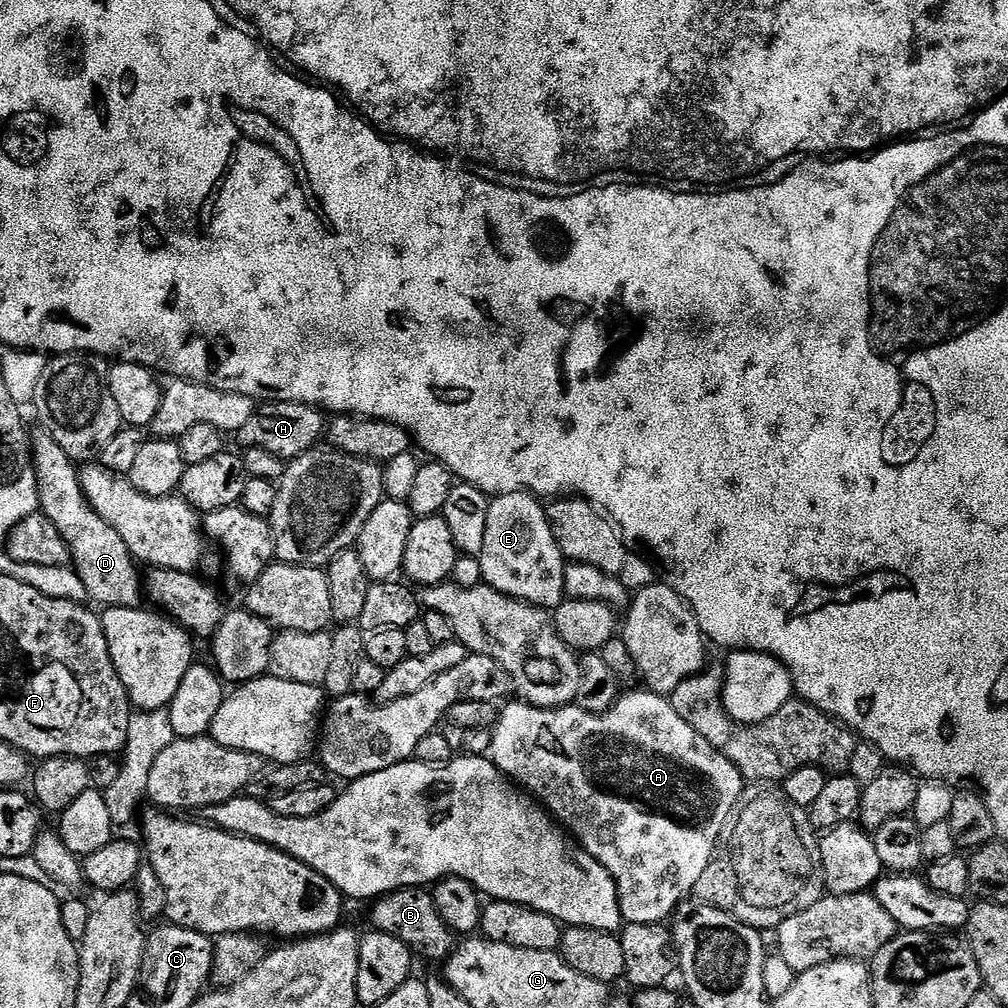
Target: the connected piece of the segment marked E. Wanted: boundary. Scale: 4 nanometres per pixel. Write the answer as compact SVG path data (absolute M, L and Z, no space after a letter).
M527 490L507 492L492 500L490 518L486 520L486 542L482 546L478 559L484 575L483 583L489 588L496 588L507 596L513 596L516 600L525 600L528 604L535 604L545 610L554 610L566 599L565 554L556 540L552 522L548 518L547 507L542 503L541 497Z

